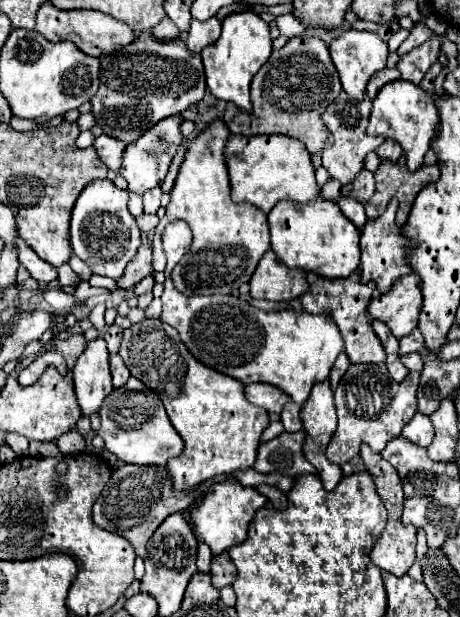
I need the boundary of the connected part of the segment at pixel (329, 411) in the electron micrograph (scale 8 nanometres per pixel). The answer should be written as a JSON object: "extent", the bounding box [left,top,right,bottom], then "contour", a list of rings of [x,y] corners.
{"extent":[302,380,342,490],"contour":[[[324,380],[320,384],[316,384],[306,400],[306,404],[302,406],[302,422],[304,422],[304,430],[306,430],[306,442],[304,442],[304,456],[308,458],[308,462],[316,468],[322,484],[326,490],[336,488],[336,484],[342,478],[342,468],[328,462],[326,458],[326,446],[330,442],[330,438],[334,436],[336,430],[336,408],[334,408],[334,396],[330,390],[330,382]]]}

